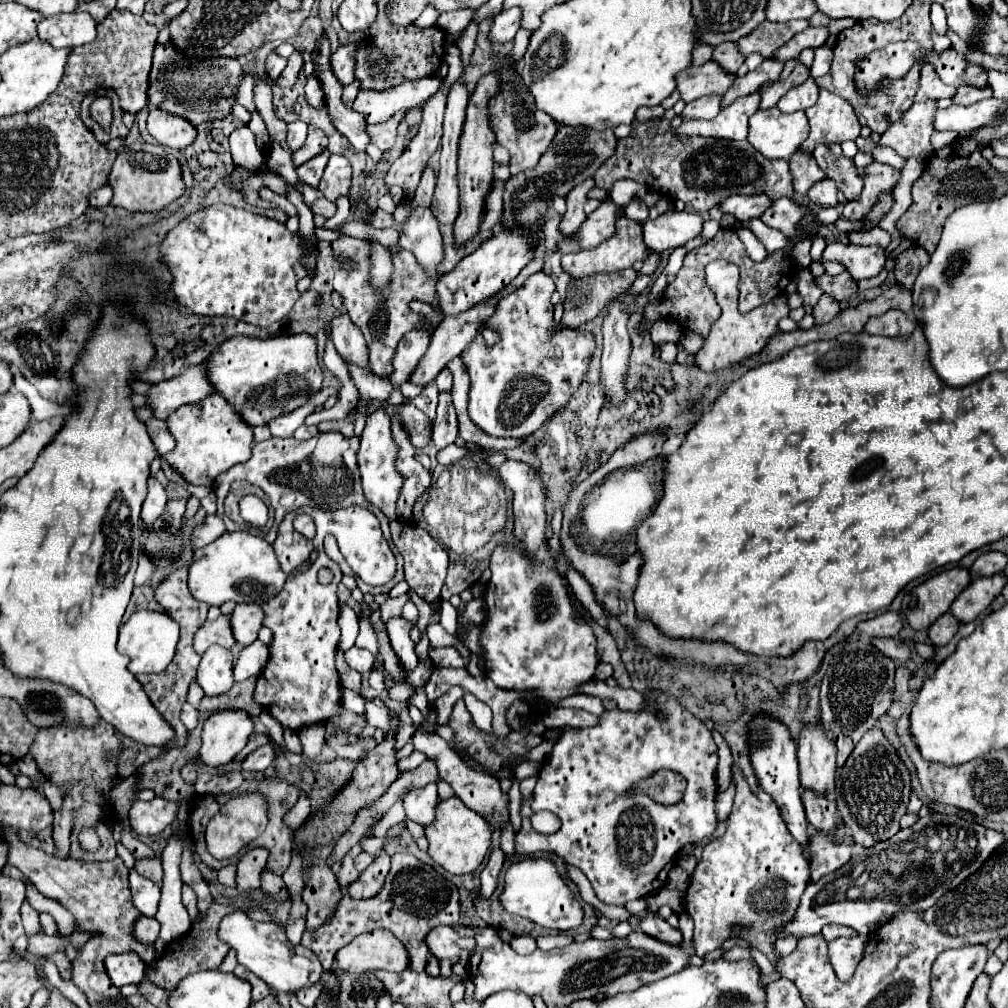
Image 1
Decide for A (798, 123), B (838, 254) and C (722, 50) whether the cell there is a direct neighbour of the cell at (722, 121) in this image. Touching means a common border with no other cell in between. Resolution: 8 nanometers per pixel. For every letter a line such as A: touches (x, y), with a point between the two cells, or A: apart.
A: touches (748, 124)
B: apart
C: apart

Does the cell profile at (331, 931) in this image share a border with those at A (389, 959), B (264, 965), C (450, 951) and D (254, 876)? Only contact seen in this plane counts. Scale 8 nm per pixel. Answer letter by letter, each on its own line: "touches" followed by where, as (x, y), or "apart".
A: touches (373, 931)
B: touches (316, 957)
C: touches (430, 930)
D: apart

